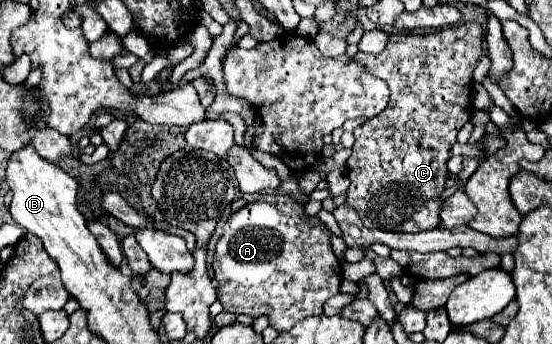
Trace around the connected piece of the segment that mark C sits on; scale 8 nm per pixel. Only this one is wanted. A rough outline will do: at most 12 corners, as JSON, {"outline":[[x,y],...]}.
{"outline":[[482,29],[392,33],[354,61],[390,87],[354,129],[346,205],[440,225]]}

